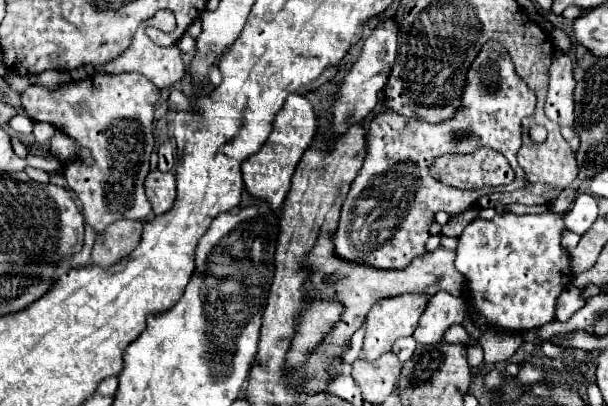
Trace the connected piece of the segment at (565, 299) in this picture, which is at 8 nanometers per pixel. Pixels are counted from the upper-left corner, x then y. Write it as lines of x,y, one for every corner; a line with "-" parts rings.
570,283
557,301
557,321
569,321
573,313
577,313
581,307
585,307
587,299
581,295
581,289

